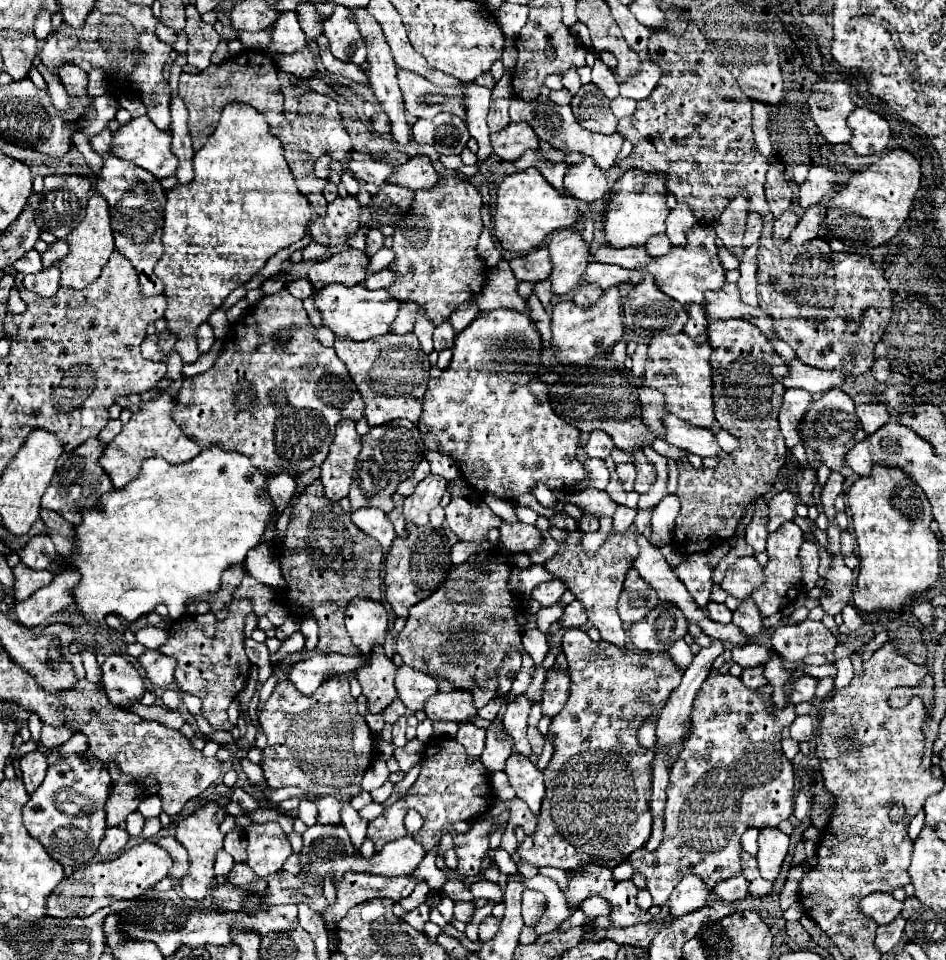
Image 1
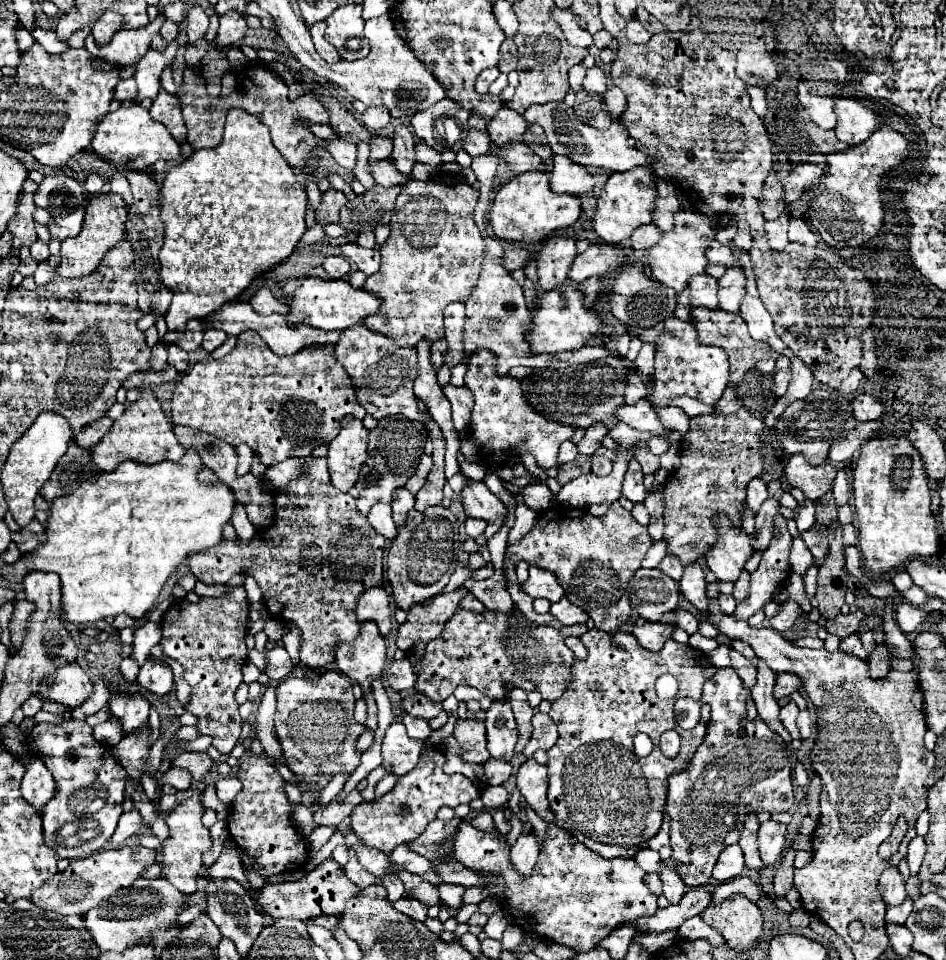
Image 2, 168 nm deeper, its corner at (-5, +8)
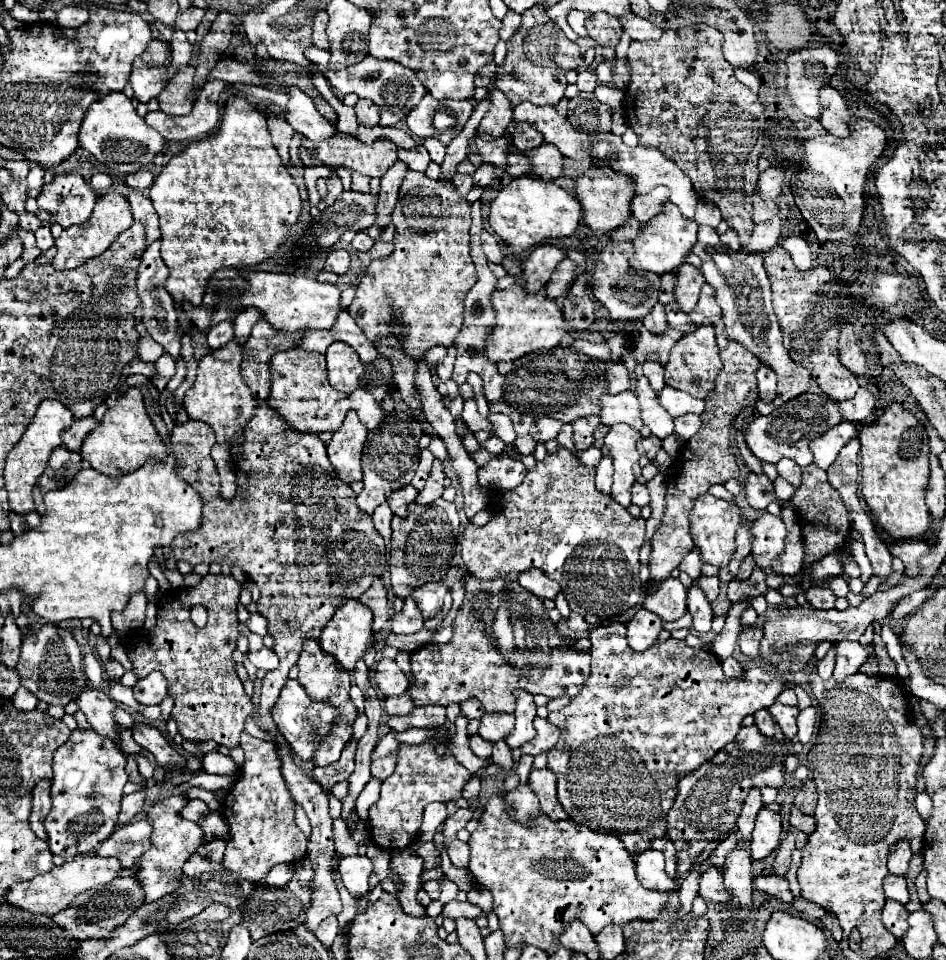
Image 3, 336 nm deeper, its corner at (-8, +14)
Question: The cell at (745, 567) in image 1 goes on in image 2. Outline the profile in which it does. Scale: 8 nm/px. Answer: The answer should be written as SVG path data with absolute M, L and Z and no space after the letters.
M718 516L716 522L718 540L704 558L720 582L736 582L736 578L740 578L740 574L746 570L744 566L754 552L752 544L750 538L744 532L738 532L740 528L732 526L726 516Z

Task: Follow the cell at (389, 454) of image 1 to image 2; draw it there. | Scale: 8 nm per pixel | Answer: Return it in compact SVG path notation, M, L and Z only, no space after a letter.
M392 416L392 418L382 418L378 420L378 426L370 430L370 440L368 440L368 460L364 462L360 470L360 478L356 482L358 490L358 510L366 516L370 508L376 502L392 502L392 492L414 474L420 458L424 456L424 444L428 442L428 432L426 428L416 422L408 420L404 416Z

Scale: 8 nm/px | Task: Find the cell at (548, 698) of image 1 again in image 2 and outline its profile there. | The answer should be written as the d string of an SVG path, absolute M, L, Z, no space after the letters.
M458 610L444 624L442 634L426 644L426 656L422 662L416 664L416 690L434 702L440 702L446 700L458 684L466 684L478 688L482 694L492 698L492 701L500 701L505 698L503 687L508 683L512 688L518 686L524 690L538 690L544 700L556 702L570 680L572 660L574 652L564 644L564 638L552 626L524 626L516 618L506 618L504 614L492 610L484 614L472 610Z

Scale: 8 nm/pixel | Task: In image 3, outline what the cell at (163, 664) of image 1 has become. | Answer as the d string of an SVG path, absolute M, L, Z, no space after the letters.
M151 672L147 678L137 680L133 686L133 696L141 704L161 704L167 696L167 680L159 672Z

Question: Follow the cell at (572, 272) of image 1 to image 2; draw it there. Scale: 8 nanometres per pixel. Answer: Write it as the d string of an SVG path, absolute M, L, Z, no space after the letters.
M552 236L538 252L538 284L542 290L554 290L568 280L568 270L576 258L576 240L566 236Z

